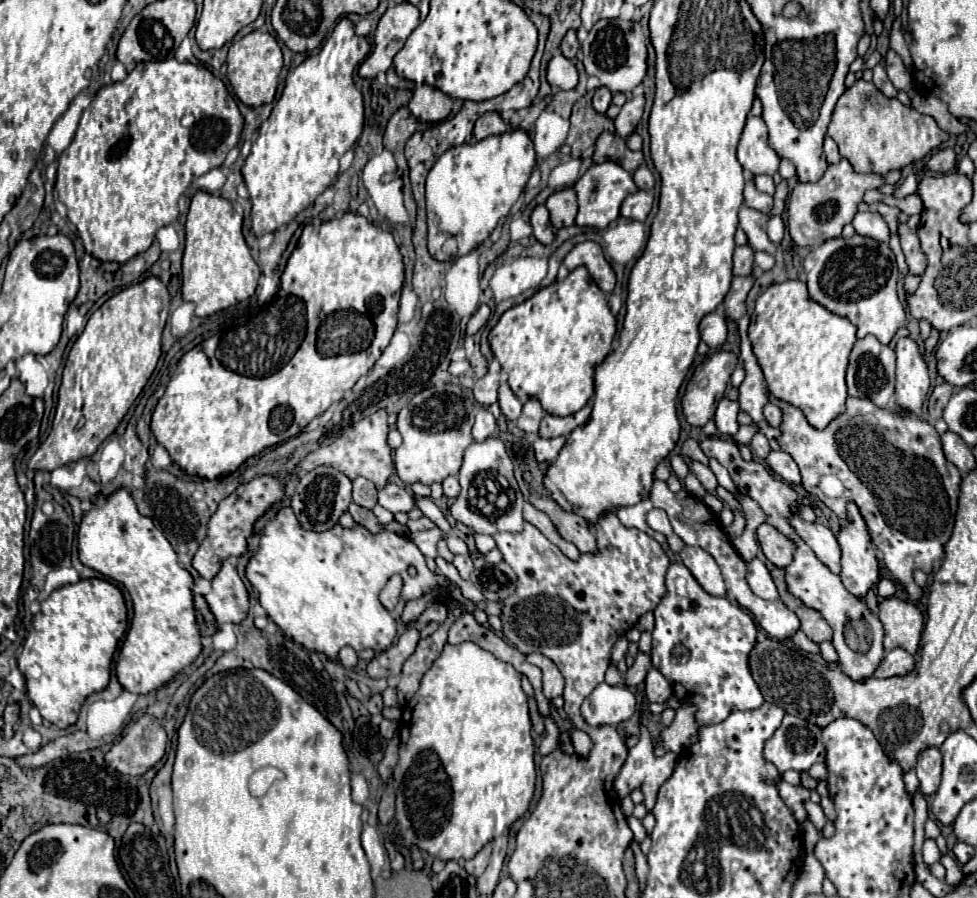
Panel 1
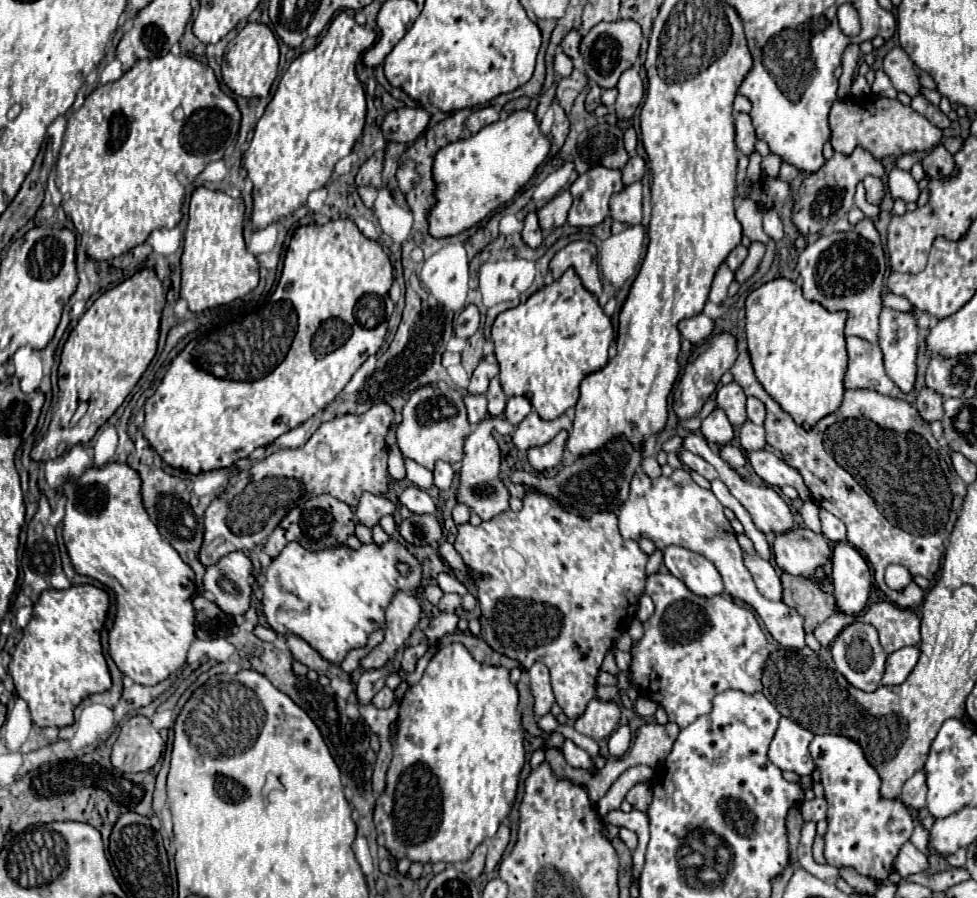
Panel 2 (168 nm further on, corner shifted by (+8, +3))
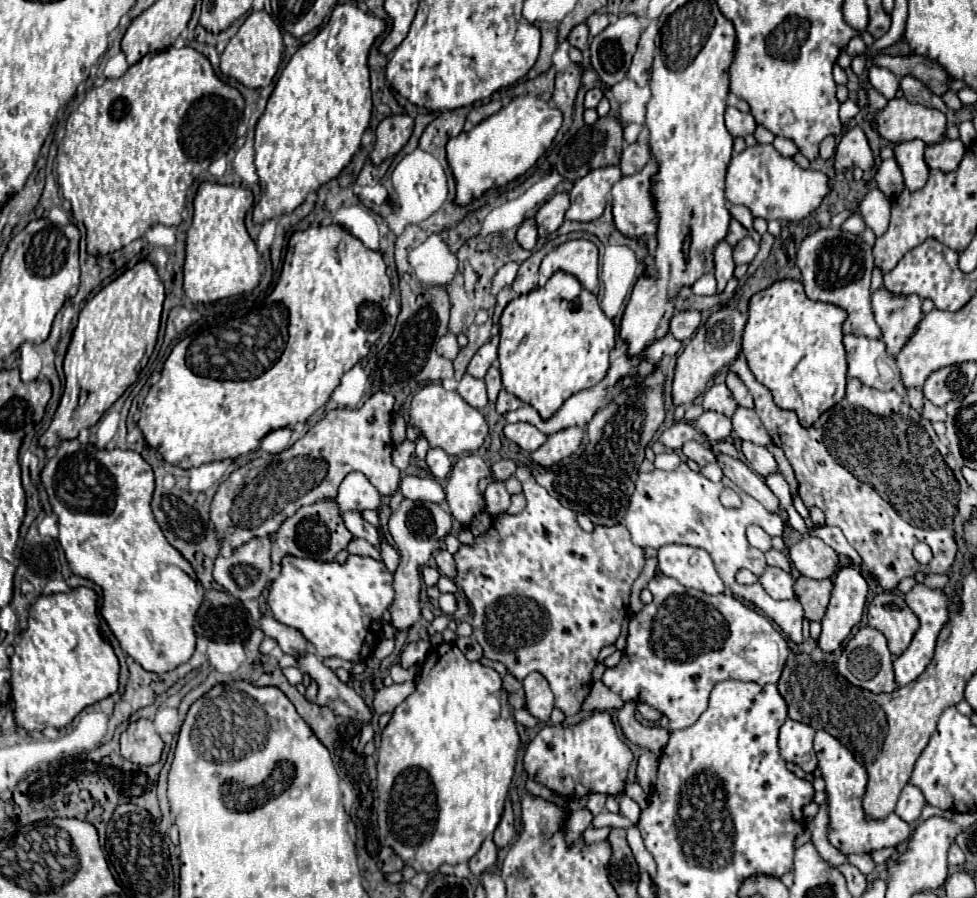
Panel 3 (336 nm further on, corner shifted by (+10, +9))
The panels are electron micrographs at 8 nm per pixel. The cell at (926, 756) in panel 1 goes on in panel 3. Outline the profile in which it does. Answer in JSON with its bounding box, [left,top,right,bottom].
[896,782,926,822]

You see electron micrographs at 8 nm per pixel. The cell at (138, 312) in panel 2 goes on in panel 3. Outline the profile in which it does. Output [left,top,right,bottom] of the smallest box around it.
[38,260,164,448]

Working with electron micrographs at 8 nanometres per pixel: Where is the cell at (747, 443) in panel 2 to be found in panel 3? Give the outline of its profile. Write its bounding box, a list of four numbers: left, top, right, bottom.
[732,406,770,446]

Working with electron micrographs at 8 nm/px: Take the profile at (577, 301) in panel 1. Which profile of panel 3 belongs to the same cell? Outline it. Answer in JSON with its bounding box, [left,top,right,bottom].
[498,270,616,420]

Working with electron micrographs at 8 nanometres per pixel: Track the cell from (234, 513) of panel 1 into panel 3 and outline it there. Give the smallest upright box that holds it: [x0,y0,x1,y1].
[210,392,400,548]

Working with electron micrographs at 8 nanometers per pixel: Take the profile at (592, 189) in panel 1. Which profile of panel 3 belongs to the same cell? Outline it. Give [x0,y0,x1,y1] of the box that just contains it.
[566,166,622,222]

